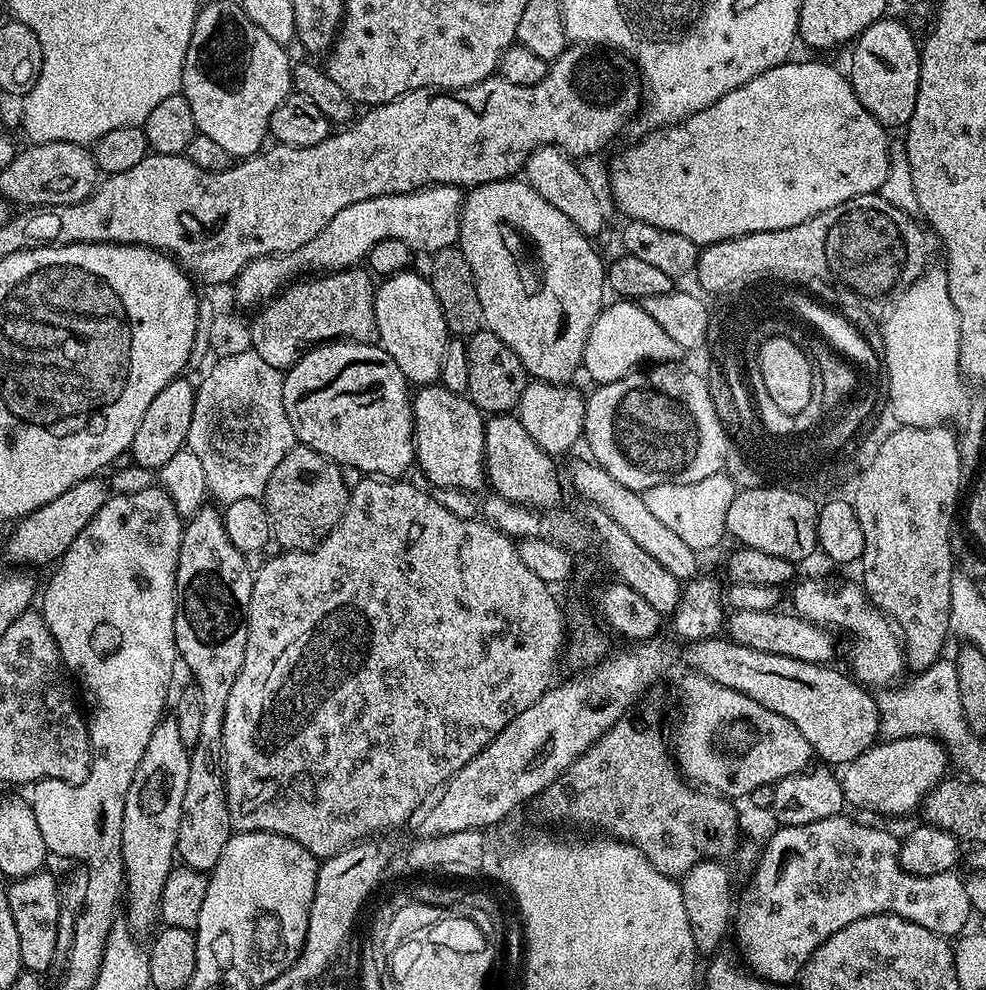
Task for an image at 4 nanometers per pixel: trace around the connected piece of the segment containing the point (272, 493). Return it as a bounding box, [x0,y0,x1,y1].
[262,446,350,551]

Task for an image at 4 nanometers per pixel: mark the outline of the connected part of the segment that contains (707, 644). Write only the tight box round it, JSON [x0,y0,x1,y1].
[684,638,880,765]

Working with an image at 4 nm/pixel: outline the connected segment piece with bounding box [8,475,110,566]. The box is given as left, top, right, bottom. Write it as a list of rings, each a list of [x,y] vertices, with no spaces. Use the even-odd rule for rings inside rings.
[[[99,475],[88,476],[82,482],[78,482],[66,494],[54,498],[54,502],[46,502],[38,510],[34,510],[29,516],[21,516],[15,521],[12,533],[8,536],[8,556],[16,566],[28,566],[24,564],[48,564],[59,561],[66,554],[70,542],[86,530],[86,526],[102,510],[102,506],[110,495],[110,484],[107,479]]]

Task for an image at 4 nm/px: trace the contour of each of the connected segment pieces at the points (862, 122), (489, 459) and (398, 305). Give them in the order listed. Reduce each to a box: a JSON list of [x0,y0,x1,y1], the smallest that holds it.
[[608,60,890,246],[484,414,560,510],[376,270,450,386]]

